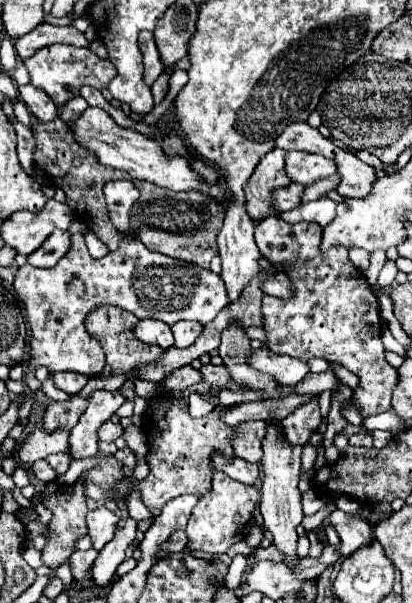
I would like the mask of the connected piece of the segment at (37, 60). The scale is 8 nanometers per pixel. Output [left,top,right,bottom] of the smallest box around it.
[24,45,116,107]

